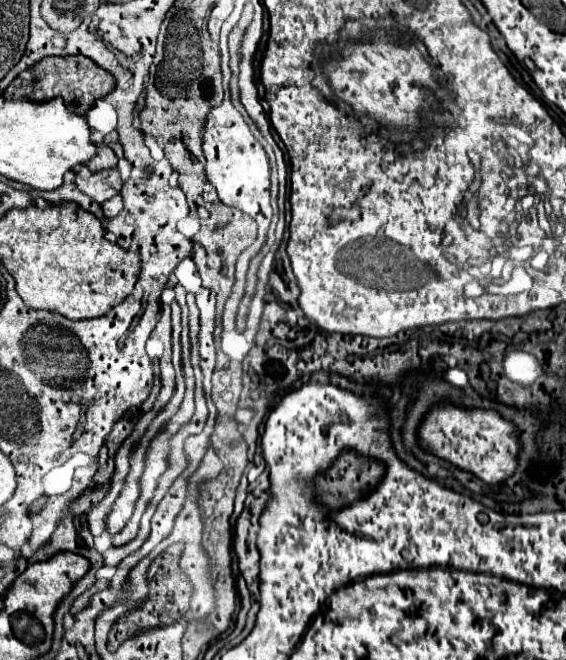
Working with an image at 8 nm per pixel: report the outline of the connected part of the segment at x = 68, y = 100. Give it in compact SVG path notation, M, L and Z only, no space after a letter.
M52 56L44 58L36 66L24 70L20 78L16 78L6 90L4 100L10 98L32 98L32 102L44 102L48 98L62 96L68 110L74 114L86 114L98 98L104 98L108 92L114 90L114 78L96 62L86 56Z

